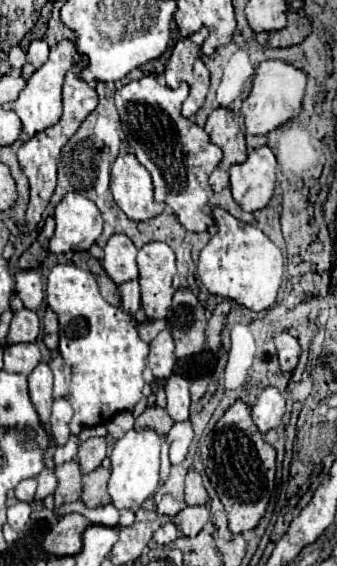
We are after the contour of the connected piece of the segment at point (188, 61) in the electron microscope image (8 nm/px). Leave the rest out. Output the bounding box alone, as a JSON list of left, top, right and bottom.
[167,28,209,118]

